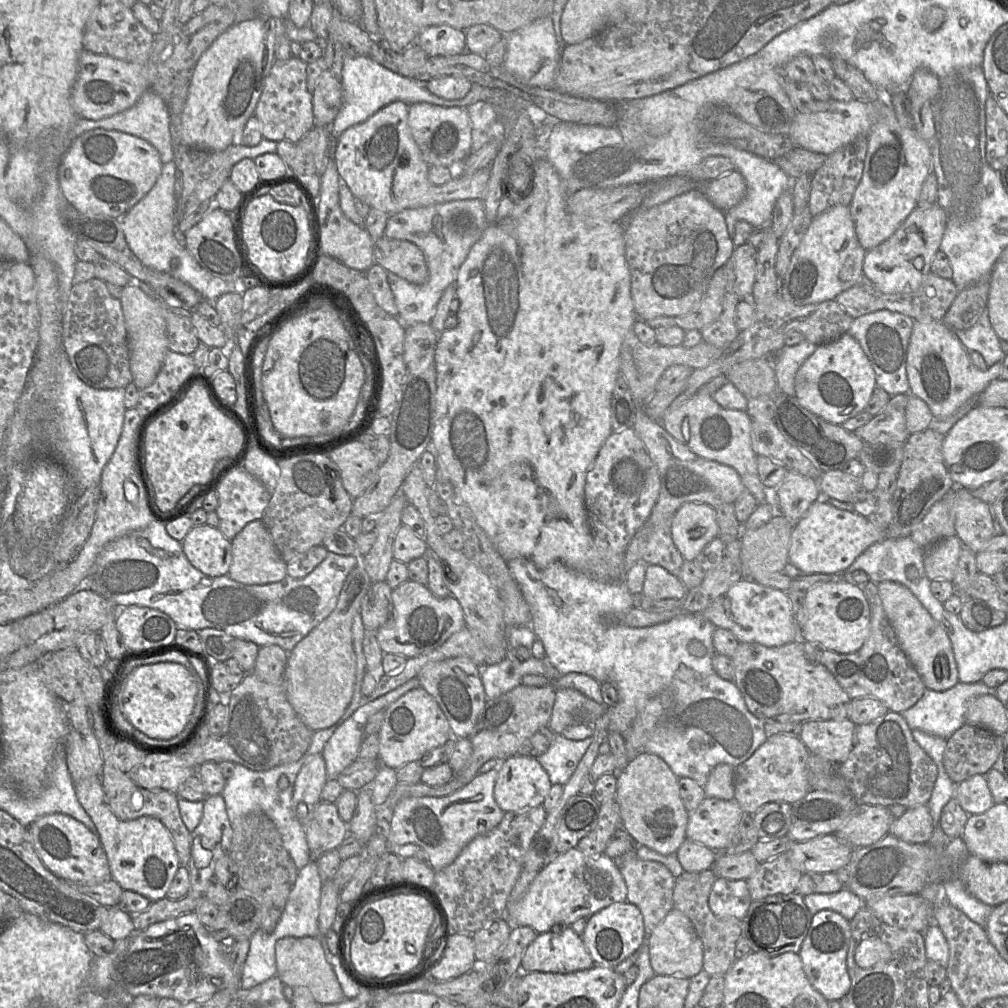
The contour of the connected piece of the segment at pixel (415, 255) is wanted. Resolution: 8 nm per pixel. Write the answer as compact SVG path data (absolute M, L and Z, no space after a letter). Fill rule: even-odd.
M382 236L374 242L374 262L412 284L423 284L428 267L423 252L406 240Z

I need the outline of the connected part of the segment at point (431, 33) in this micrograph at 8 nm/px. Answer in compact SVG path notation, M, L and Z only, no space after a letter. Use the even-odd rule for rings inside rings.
M448 25L430 26L423 29L415 42L428 57L451 56L466 50L465 30Z

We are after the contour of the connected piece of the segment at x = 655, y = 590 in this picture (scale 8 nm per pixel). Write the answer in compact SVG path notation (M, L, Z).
M647 564L642 594L653 600L684 599L687 588L676 575L660 565Z

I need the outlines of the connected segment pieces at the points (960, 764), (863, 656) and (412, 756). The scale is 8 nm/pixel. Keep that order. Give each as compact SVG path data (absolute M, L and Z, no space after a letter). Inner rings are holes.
M964 724L946 739L943 755L945 772L955 784L993 768L1002 749L1003 736Z
M868 581L862 586L862 590L870 608L870 632L862 647L854 653L840 654L820 642L806 641L805 653L809 660L825 666L832 673L851 700L873 697L881 701L889 711L902 713L918 702L926 687L897 642L884 610L878 585Z
M422 687L410 690L386 708L378 736L379 762L382 766L396 770L409 762L420 759L453 737L442 709Z

